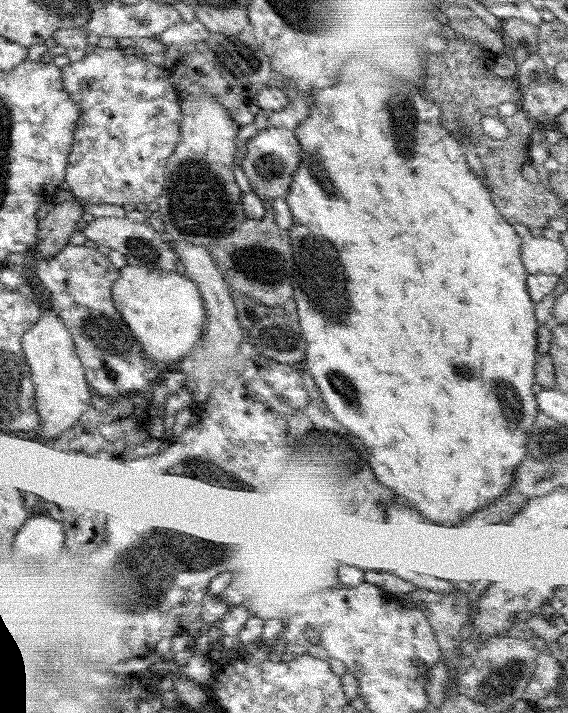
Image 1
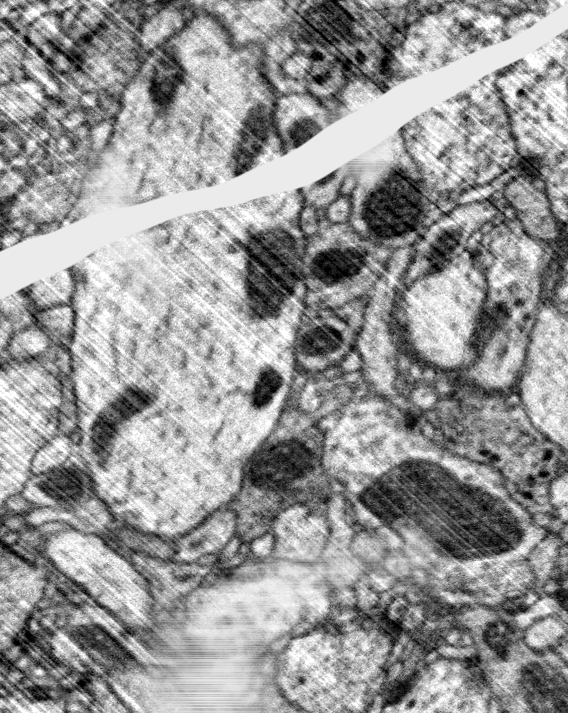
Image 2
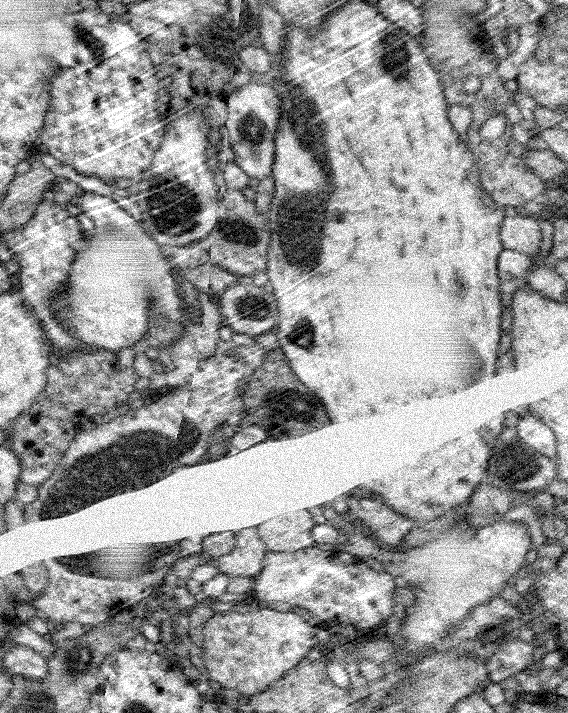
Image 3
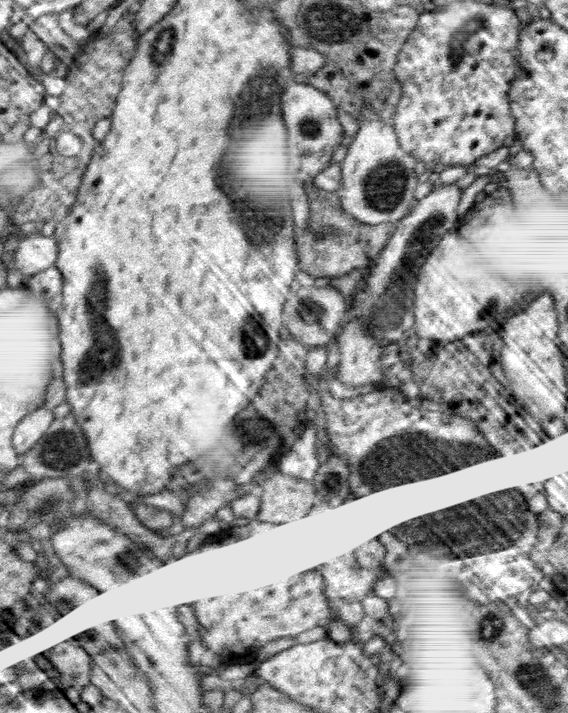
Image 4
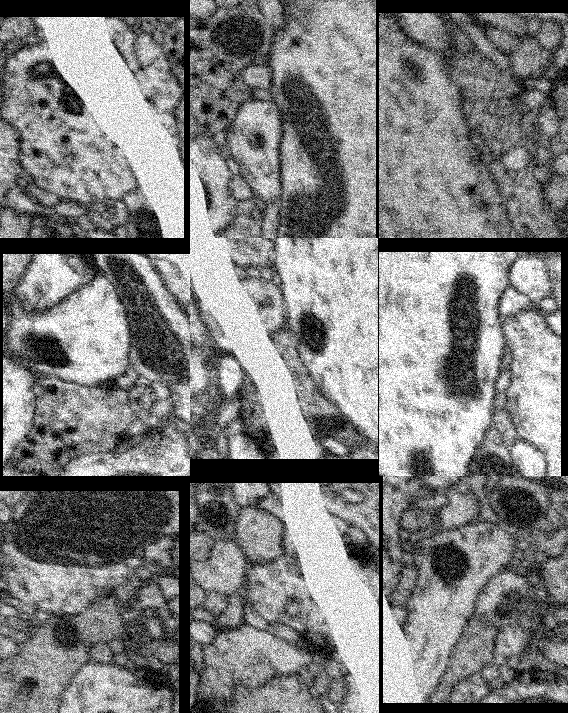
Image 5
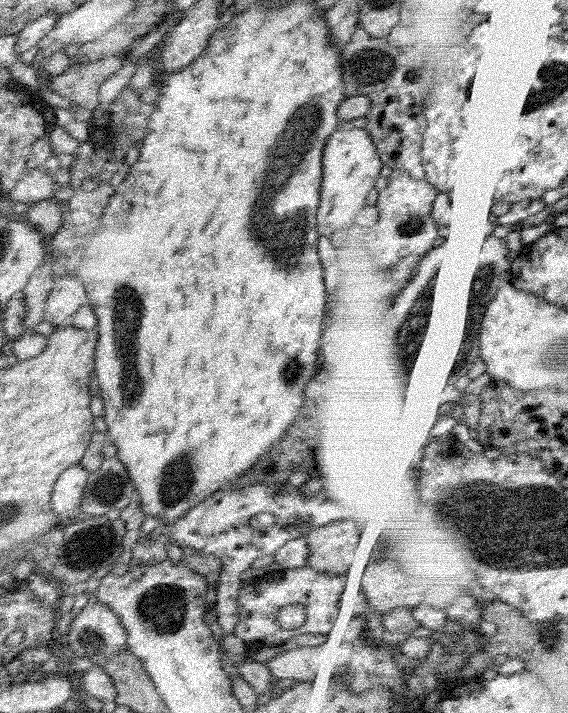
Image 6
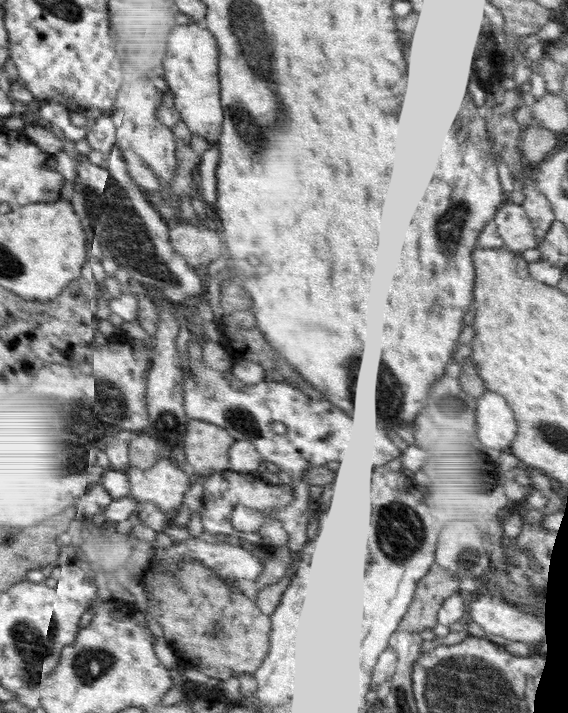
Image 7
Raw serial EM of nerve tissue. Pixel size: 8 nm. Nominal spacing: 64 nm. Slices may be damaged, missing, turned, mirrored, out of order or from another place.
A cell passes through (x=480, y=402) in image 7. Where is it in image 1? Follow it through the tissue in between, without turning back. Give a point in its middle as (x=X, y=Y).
(x=559, y=406)

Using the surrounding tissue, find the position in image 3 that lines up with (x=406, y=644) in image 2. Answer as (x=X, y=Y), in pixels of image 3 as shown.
(x=175, y=630)

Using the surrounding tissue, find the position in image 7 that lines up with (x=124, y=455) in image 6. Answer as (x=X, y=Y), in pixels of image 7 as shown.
(x=442, y=374)

